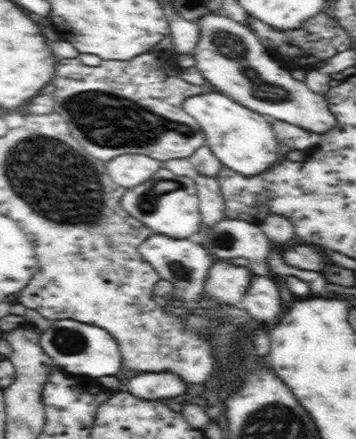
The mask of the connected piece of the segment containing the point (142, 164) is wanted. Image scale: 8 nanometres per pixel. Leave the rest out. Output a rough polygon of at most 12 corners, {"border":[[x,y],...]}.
{"border":[[143,154],[114,156],[105,166],[113,182],[133,188],[164,164]]}

